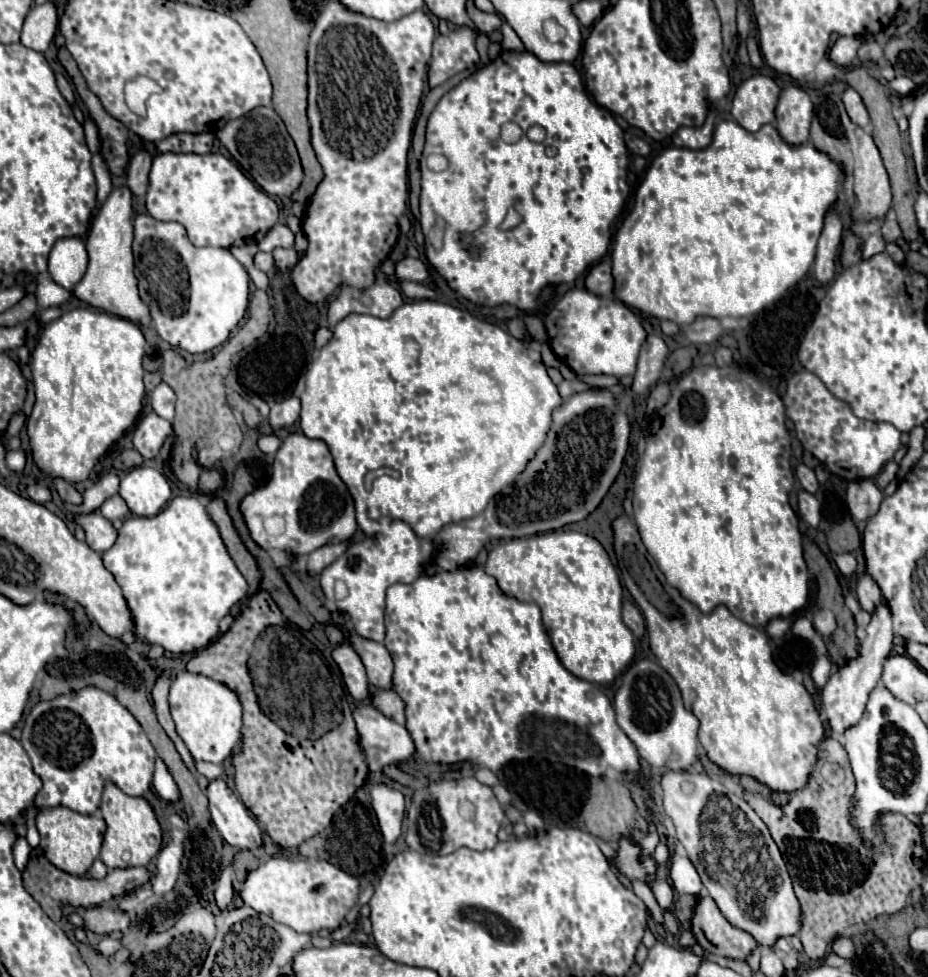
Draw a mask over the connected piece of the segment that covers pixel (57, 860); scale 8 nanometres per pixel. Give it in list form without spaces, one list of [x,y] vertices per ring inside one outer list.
[[[57,806],[57,808],[43,808],[35,816],[37,830],[41,834],[41,850],[45,852],[47,860],[55,866],[59,866],[63,872],[81,876],[85,874],[93,860],[99,856],[103,834],[105,834],[105,820],[101,816],[93,814],[79,814],[71,808]]]

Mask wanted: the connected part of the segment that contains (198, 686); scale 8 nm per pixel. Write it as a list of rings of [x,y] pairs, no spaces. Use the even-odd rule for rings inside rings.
[[[183,670],[171,684],[169,706],[177,734],[183,738],[195,760],[221,764],[241,744],[241,700],[239,694],[223,682],[215,682],[209,676]]]

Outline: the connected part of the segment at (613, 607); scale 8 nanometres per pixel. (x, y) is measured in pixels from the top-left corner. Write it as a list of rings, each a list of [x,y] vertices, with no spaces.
[[[555,530],[529,538],[505,540],[489,552],[485,572],[497,580],[497,586],[505,596],[519,602],[535,602],[541,608],[545,630],[561,664],[577,678],[595,684],[607,684],[631,662],[635,654],[635,642],[631,630],[621,620],[623,588],[605,548],[593,536],[573,530]]]

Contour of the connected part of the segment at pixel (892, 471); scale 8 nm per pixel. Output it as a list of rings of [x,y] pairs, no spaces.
[[[887,462],[885,464],[885,468],[883,468],[883,472],[877,476],[877,484],[881,486],[881,488],[885,488],[891,480],[895,480],[895,476],[897,476],[897,470],[899,470],[899,466],[897,466],[897,462]]]

